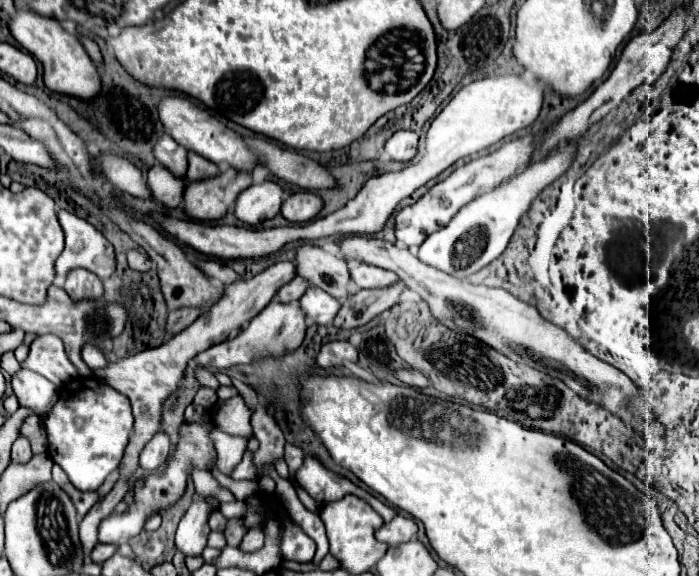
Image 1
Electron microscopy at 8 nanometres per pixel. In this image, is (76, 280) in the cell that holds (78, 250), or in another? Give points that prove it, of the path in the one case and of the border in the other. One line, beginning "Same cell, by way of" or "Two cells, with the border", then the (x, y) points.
Two cells, with the border (62, 281), (67, 276), (67, 273), (69, 271), (72, 271), (74, 268), (85, 268), (85, 271), (93, 272), (93, 275), (98, 275), (102, 280)

